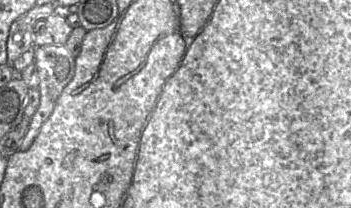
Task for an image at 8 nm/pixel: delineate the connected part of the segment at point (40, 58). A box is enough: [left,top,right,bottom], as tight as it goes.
[16,45,75,151]

